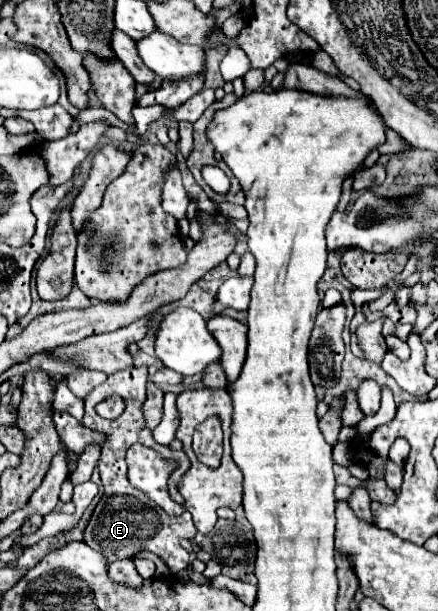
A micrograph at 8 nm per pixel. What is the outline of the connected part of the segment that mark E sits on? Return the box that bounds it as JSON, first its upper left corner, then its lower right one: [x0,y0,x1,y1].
[83,367,197,573]

